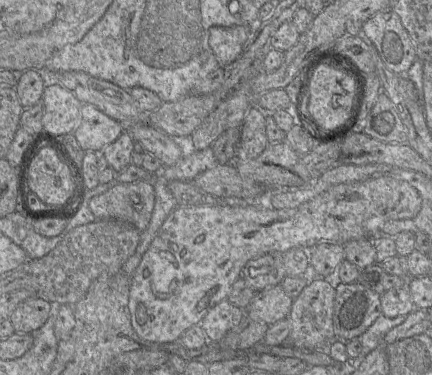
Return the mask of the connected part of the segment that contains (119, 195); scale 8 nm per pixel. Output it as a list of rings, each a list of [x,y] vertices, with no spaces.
[[[114,182],[105,193],[94,196],[89,208],[96,219],[126,221],[143,232],[152,216],[155,190],[151,182]]]

